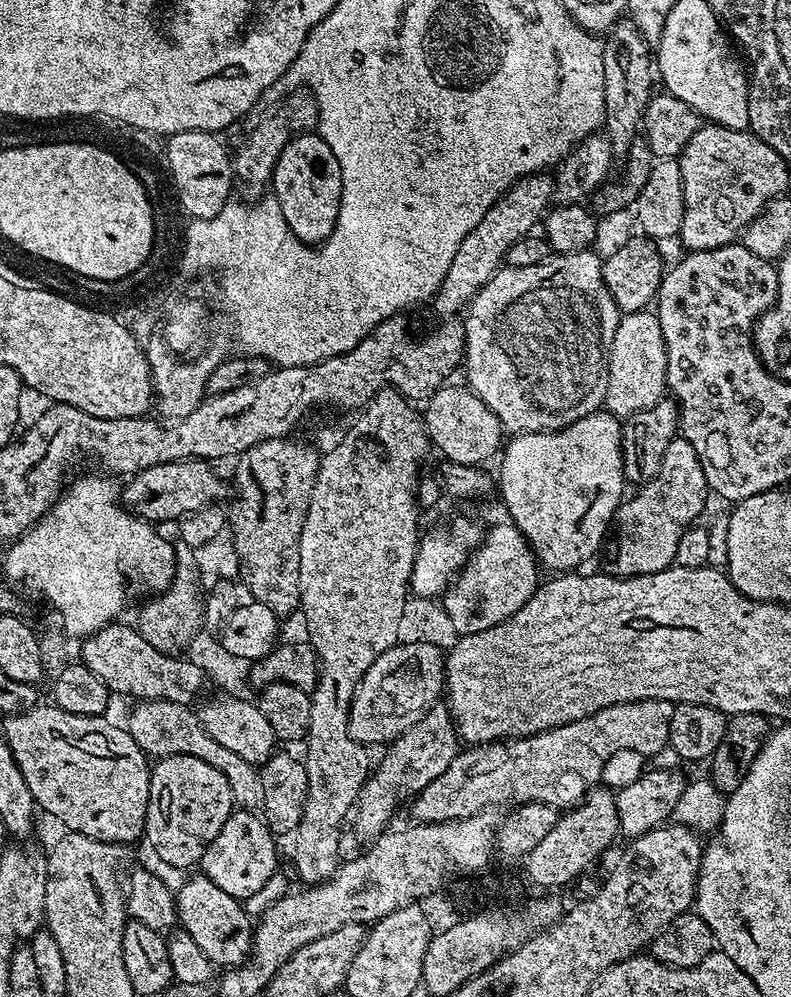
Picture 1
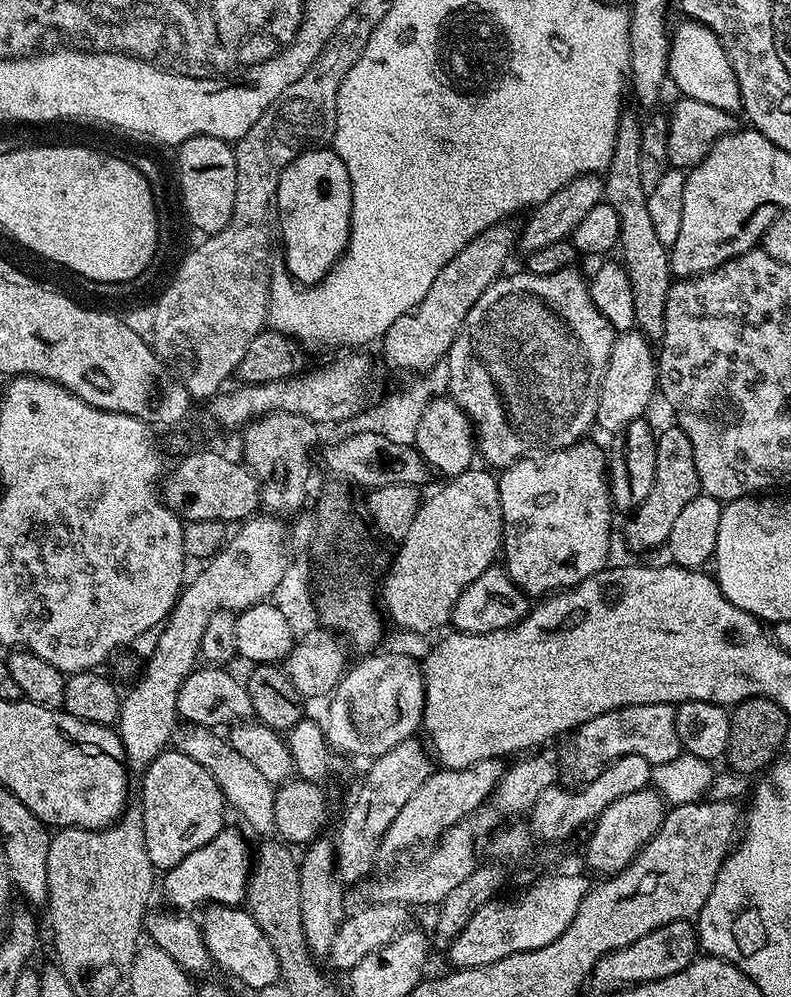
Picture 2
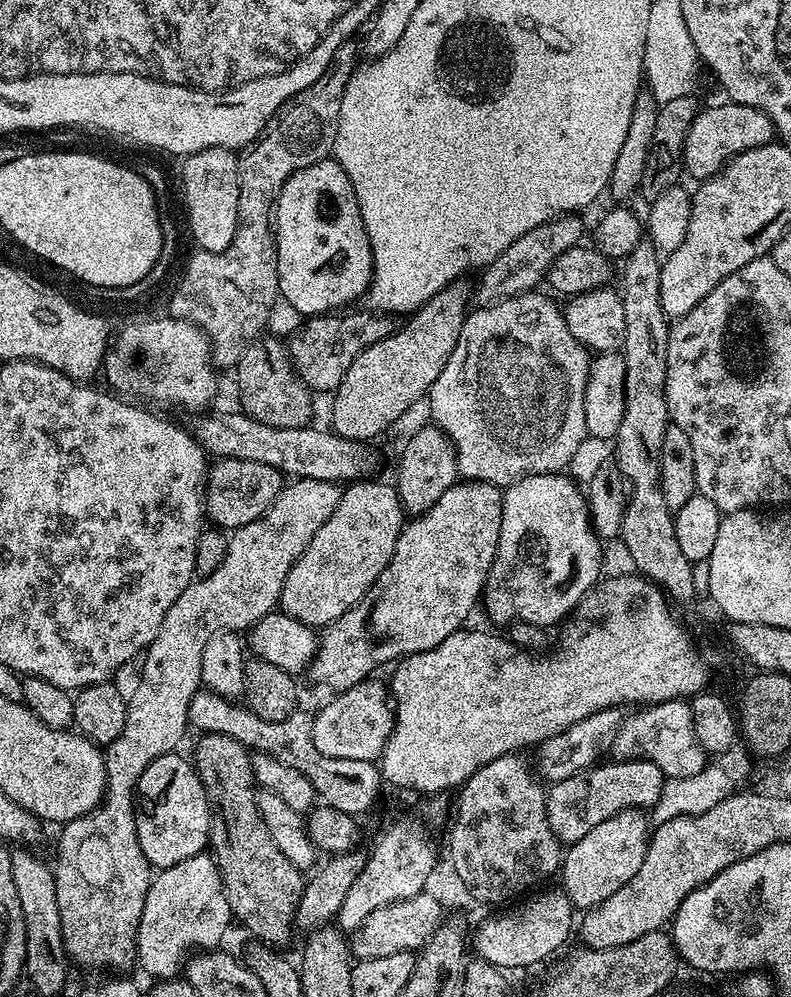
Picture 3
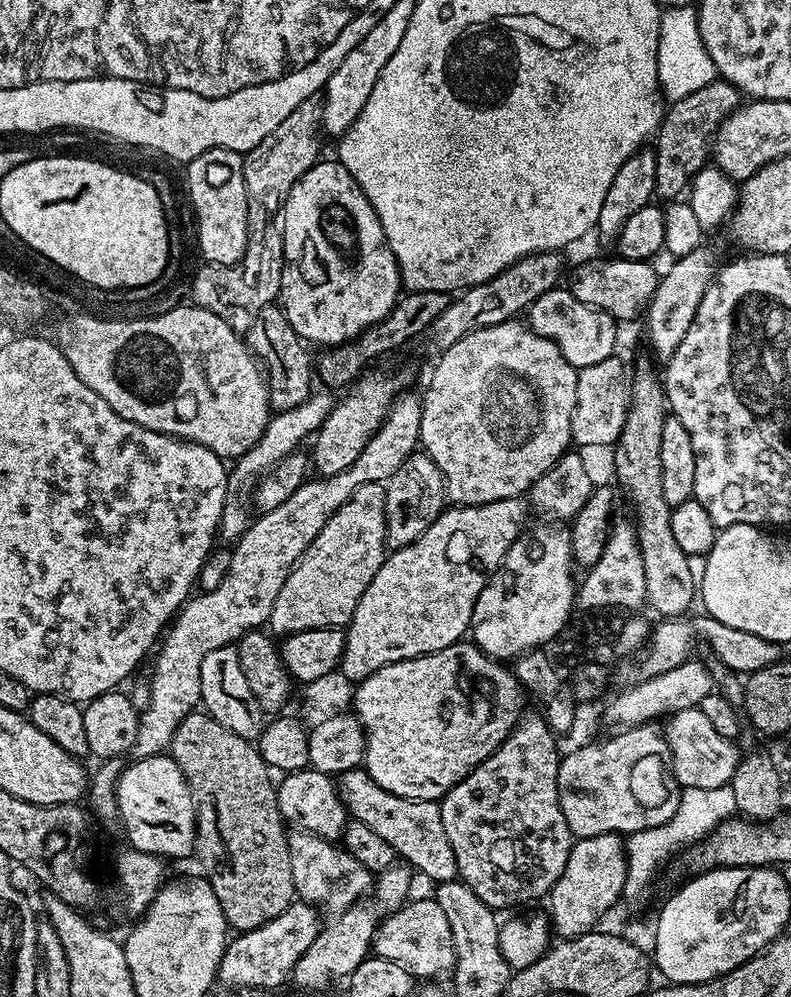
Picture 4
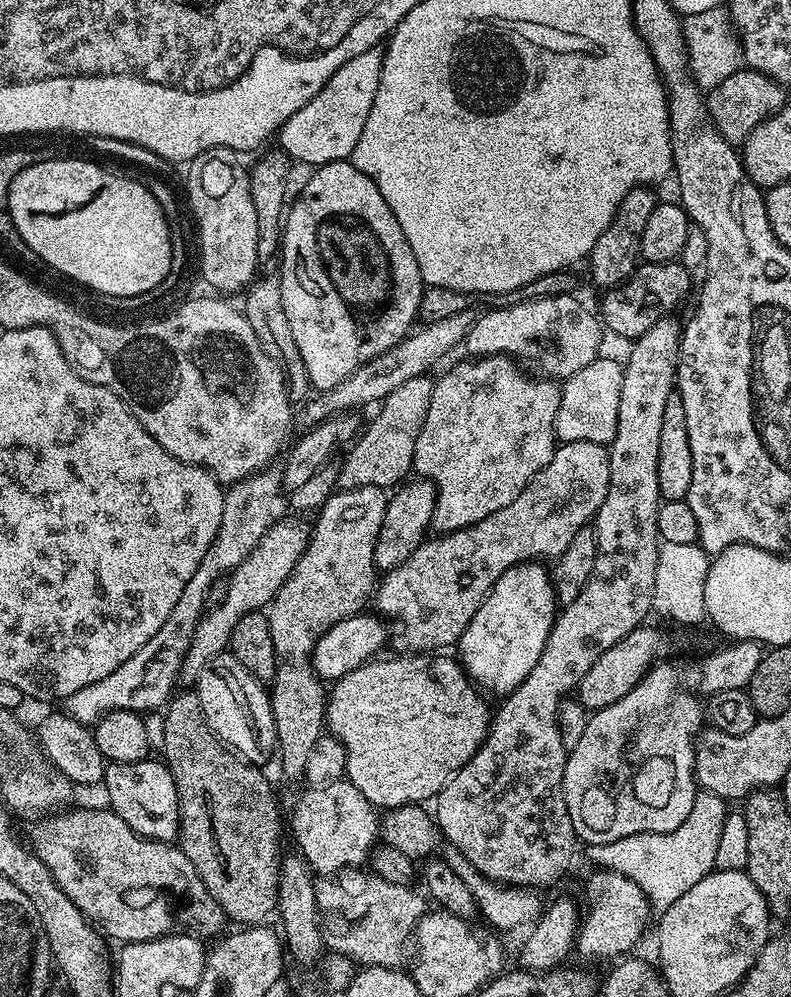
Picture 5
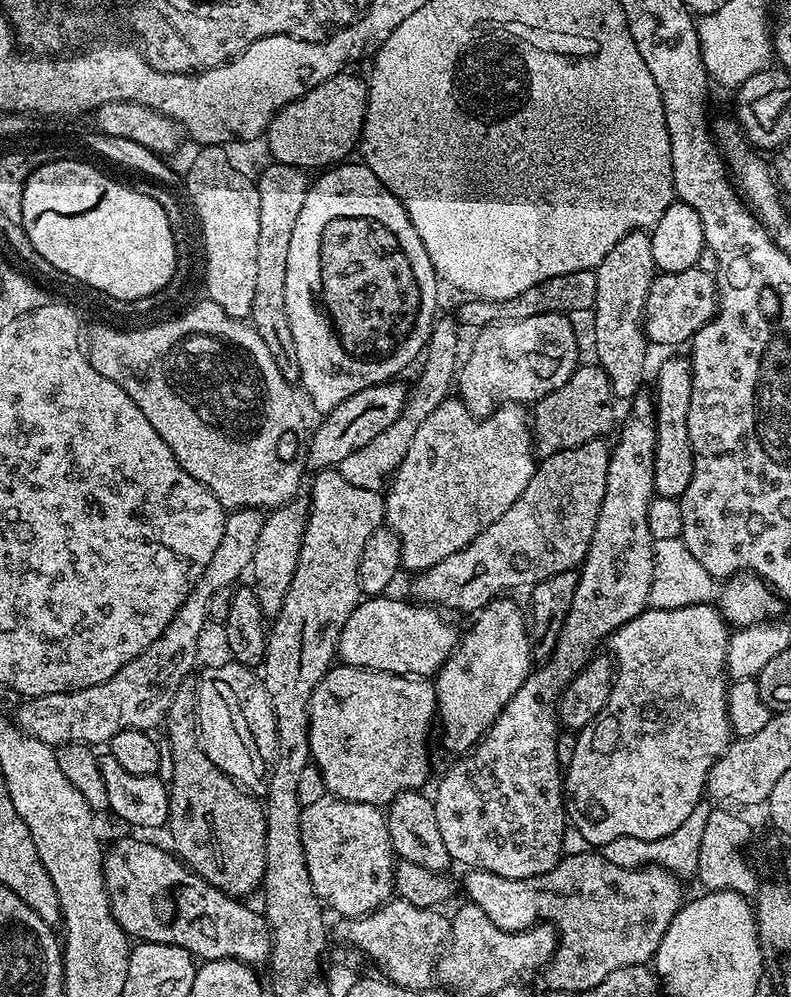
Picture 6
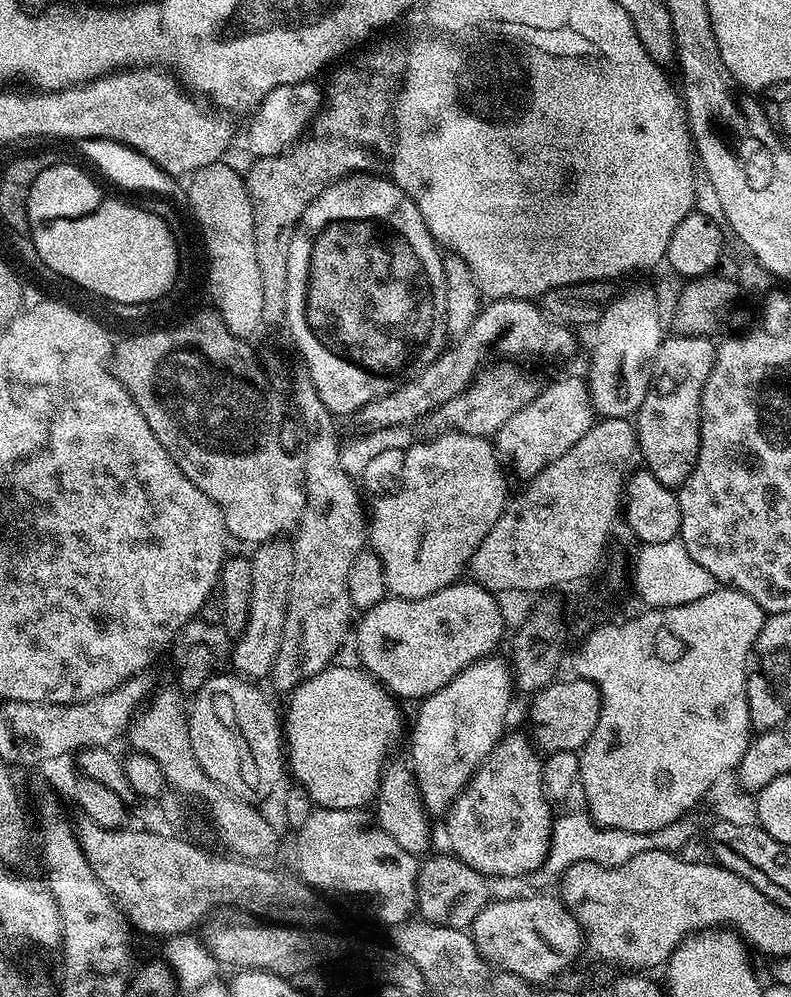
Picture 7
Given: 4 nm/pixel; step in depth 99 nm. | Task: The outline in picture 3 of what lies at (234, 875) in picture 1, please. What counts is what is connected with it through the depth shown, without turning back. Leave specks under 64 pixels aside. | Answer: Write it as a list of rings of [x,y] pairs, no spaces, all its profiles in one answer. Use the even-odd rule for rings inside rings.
[[[211,855],[186,858],[186,862],[159,869],[153,875],[152,885],[146,894],[146,906],[142,906],[142,922],[136,935],[136,959],[139,967],[144,967],[150,975],[156,976],[152,978],[157,981],[179,977],[190,954],[197,950],[216,950],[221,947],[220,939],[227,934],[228,923],[233,923],[233,920],[220,871]]]

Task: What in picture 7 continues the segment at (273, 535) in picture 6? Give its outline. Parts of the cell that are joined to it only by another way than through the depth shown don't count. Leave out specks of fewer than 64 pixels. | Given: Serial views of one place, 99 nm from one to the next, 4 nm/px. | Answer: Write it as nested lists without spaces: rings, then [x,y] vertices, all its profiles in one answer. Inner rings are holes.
[[[287,539],[267,540],[265,544],[255,545],[253,552],[256,553],[251,553],[250,556],[254,570],[254,587],[250,594],[250,618],[246,618],[246,630],[241,636],[235,637],[233,644],[236,645],[232,648],[231,671],[244,678],[267,677],[271,673],[286,626],[286,606],[290,602],[290,582],[294,578],[294,550]]]

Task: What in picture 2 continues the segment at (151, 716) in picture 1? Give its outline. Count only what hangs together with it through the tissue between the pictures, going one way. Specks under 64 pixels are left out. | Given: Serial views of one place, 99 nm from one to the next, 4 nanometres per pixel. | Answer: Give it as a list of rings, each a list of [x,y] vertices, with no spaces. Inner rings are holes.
[[[196,724],[181,727],[174,736],[175,751],[194,758],[198,766],[202,766],[215,778],[224,795],[225,805],[231,811],[233,808],[258,835],[264,836],[260,838],[271,837],[276,830],[276,788],[270,782],[266,782],[266,777],[249,760],[242,758],[242,754],[238,754],[238,750],[234,750],[223,735],[219,736],[220,734],[219,731]]]

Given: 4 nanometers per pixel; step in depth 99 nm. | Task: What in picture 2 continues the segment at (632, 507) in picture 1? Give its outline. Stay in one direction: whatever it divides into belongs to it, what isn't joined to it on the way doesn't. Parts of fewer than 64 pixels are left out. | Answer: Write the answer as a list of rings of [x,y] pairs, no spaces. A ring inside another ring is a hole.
[[[671,426],[663,433],[662,431],[656,438],[656,477],[654,486],[650,494],[640,503],[639,508],[631,513],[632,521],[628,524],[628,544],[636,552],[644,552],[647,548],[656,548],[667,545],[668,535],[671,528],[674,527],[674,521],[678,514],[682,514],[685,508],[695,496],[701,495],[700,479],[698,478],[698,466],[694,466],[694,446],[690,446],[690,438],[678,426]]]

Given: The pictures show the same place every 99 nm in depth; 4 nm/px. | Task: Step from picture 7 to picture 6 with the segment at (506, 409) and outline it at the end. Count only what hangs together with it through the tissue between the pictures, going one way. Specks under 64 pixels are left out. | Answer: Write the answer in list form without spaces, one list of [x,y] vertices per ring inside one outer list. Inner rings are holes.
[[[563,312],[534,314],[534,318],[499,320],[475,333],[472,353],[458,368],[458,396],[474,413],[487,414],[505,402],[531,405],[558,390],[578,366],[576,328]]]

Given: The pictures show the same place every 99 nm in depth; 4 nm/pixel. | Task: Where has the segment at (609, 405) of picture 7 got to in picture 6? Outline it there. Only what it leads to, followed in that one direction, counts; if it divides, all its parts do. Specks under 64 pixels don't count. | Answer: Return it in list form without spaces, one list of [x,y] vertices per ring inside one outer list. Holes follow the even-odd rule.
[[[647,231],[628,232],[606,258],[595,268],[596,306],[592,332],[596,335],[595,363],[610,378],[613,397],[617,401],[631,401],[641,391],[644,363],[648,360],[650,341],[644,334],[644,307],[650,294],[652,279],[658,275],[654,253],[650,251]]]

